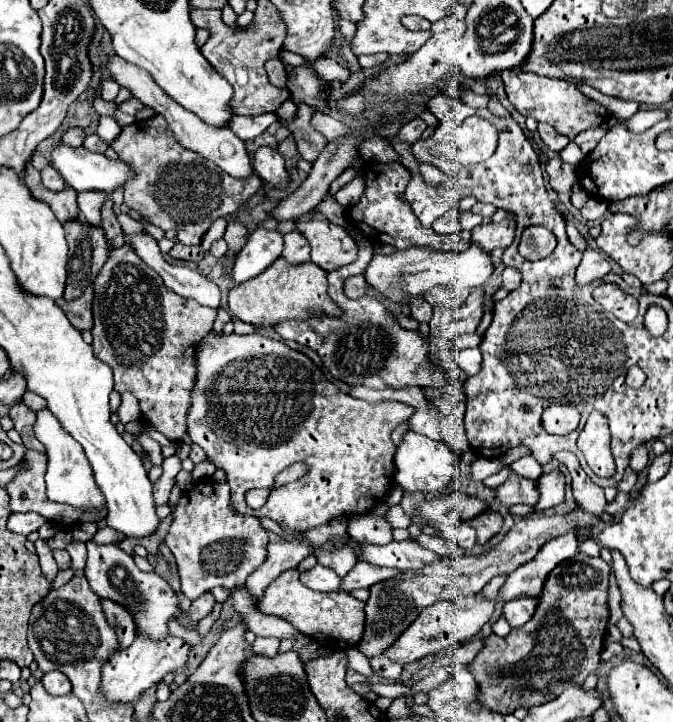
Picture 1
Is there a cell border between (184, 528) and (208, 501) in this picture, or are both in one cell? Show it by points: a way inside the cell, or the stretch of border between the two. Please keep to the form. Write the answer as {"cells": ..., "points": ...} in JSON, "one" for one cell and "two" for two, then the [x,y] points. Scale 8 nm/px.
{"cells":"one","points":[[196,520]]}

